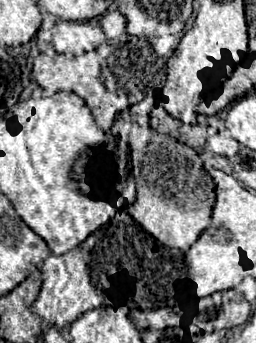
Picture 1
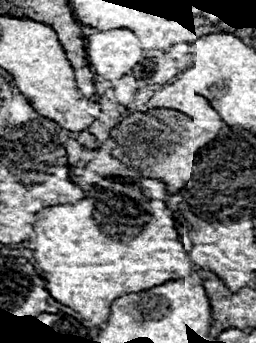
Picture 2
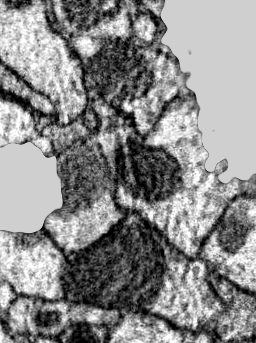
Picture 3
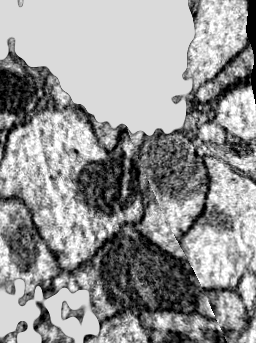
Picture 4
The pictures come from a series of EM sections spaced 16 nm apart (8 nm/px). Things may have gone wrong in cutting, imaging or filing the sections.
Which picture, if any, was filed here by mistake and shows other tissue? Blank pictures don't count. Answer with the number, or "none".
none

